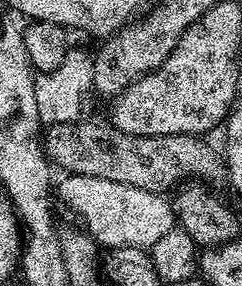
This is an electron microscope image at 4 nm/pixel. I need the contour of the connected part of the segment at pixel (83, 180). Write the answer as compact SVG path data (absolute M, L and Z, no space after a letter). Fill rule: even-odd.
M71 174L63 177L65 180L58 184L58 200L65 204L78 219L84 223L83 231L96 241L97 245L105 249L114 248L142 248L151 249L158 238L162 238L177 227L176 215L172 210L172 201L167 195L135 188L122 182L110 182L110 178L94 178L93 176L74 176Z

